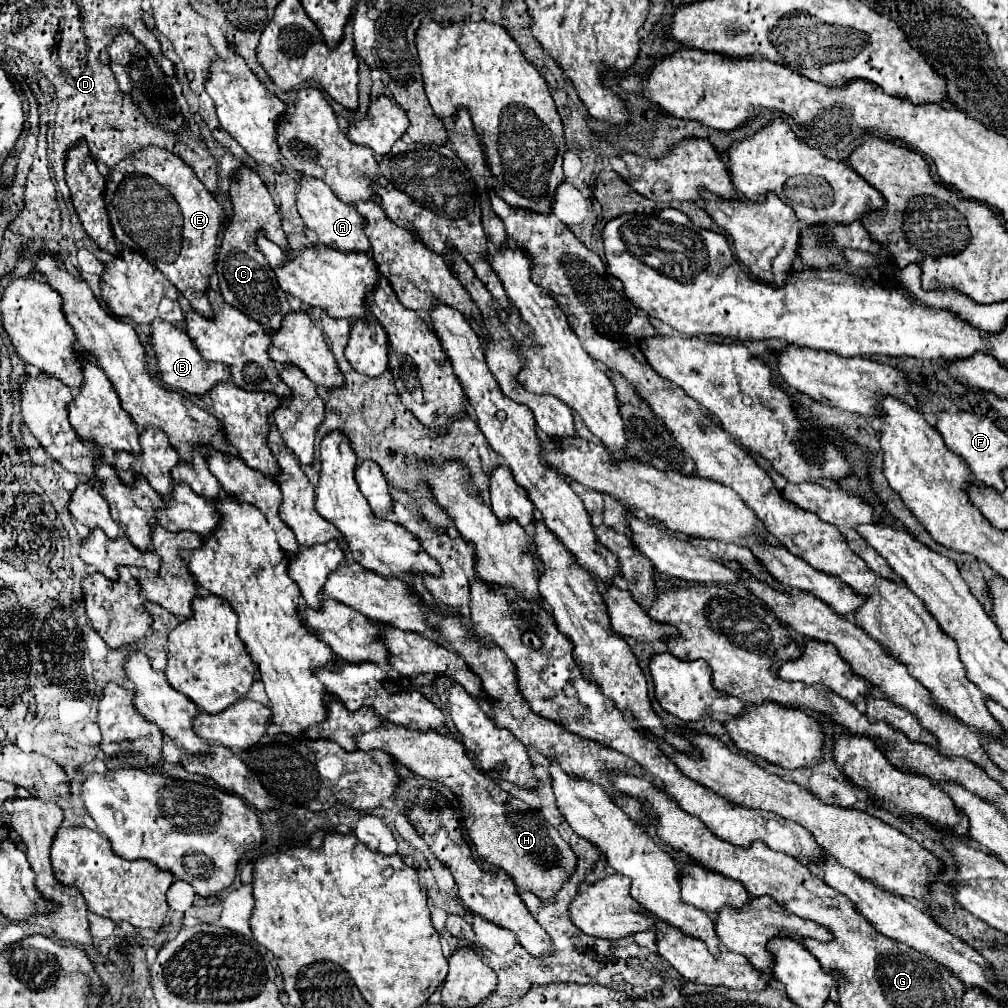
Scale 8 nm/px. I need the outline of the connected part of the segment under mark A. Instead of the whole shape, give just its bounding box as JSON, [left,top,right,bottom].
[297,176,371,252]

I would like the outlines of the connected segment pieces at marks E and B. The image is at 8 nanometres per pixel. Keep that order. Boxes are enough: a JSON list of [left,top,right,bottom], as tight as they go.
[[107,148,225,318],[151,320,231,396]]

